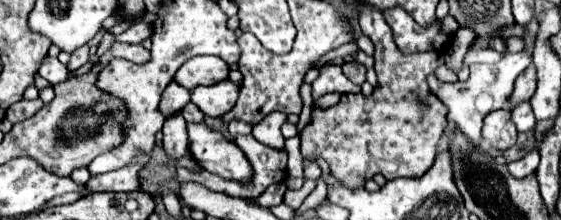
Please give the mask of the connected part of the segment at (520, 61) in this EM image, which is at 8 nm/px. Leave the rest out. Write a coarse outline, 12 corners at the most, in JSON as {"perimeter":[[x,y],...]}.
{"perimeter":[[503,52],[497,64],[471,64],[467,82],[429,88],[447,106],[447,120],[481,148],[483,118],[503,108],[529,52]]}

